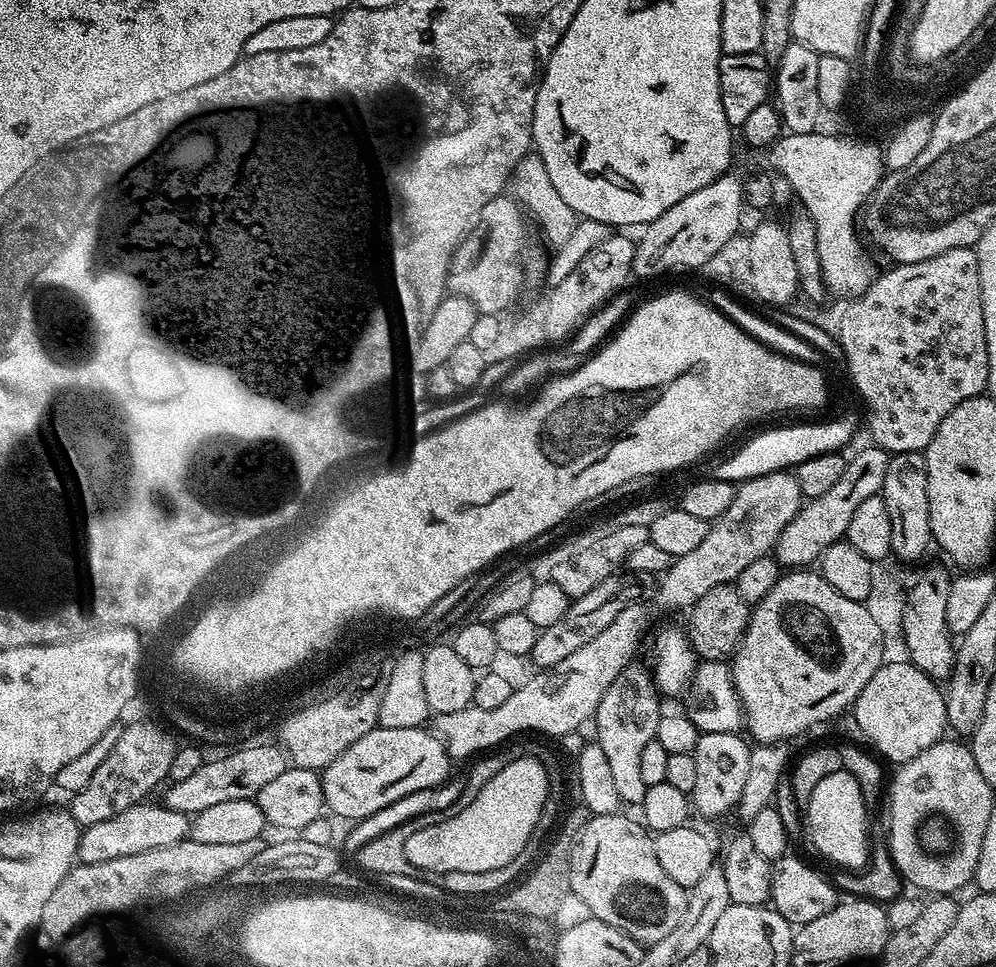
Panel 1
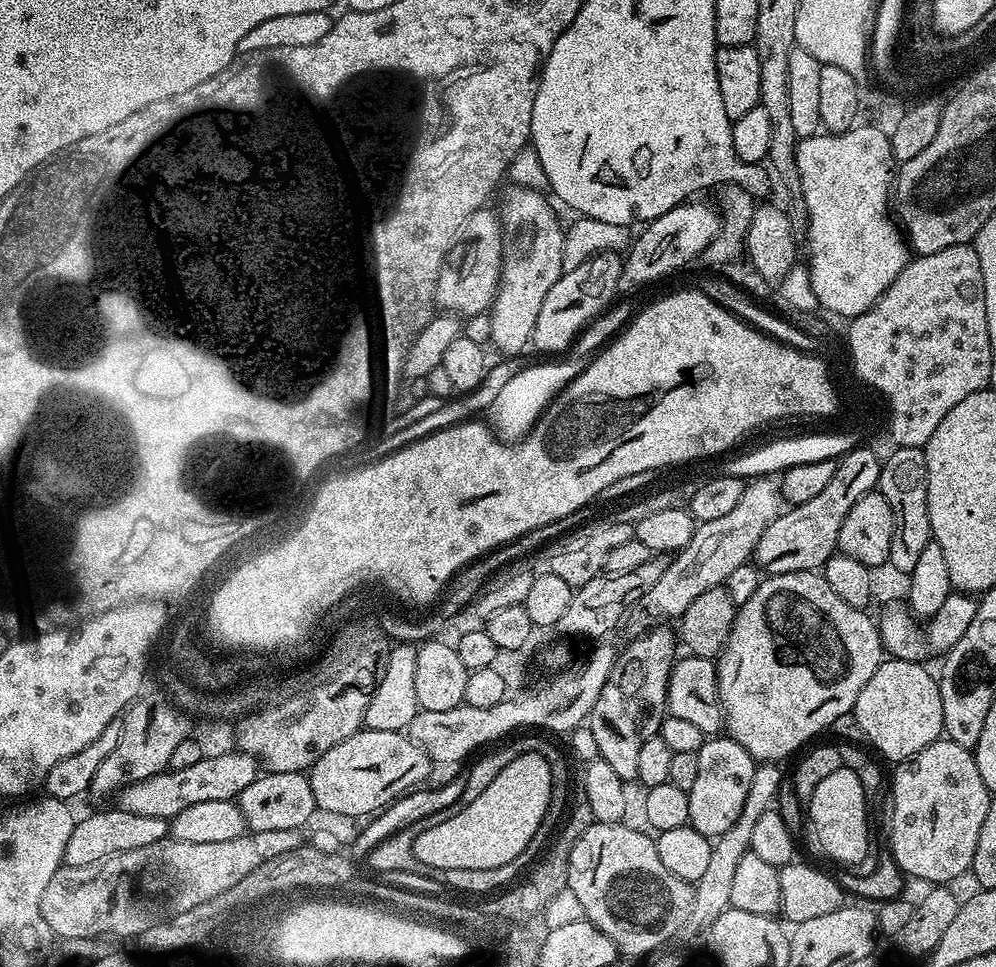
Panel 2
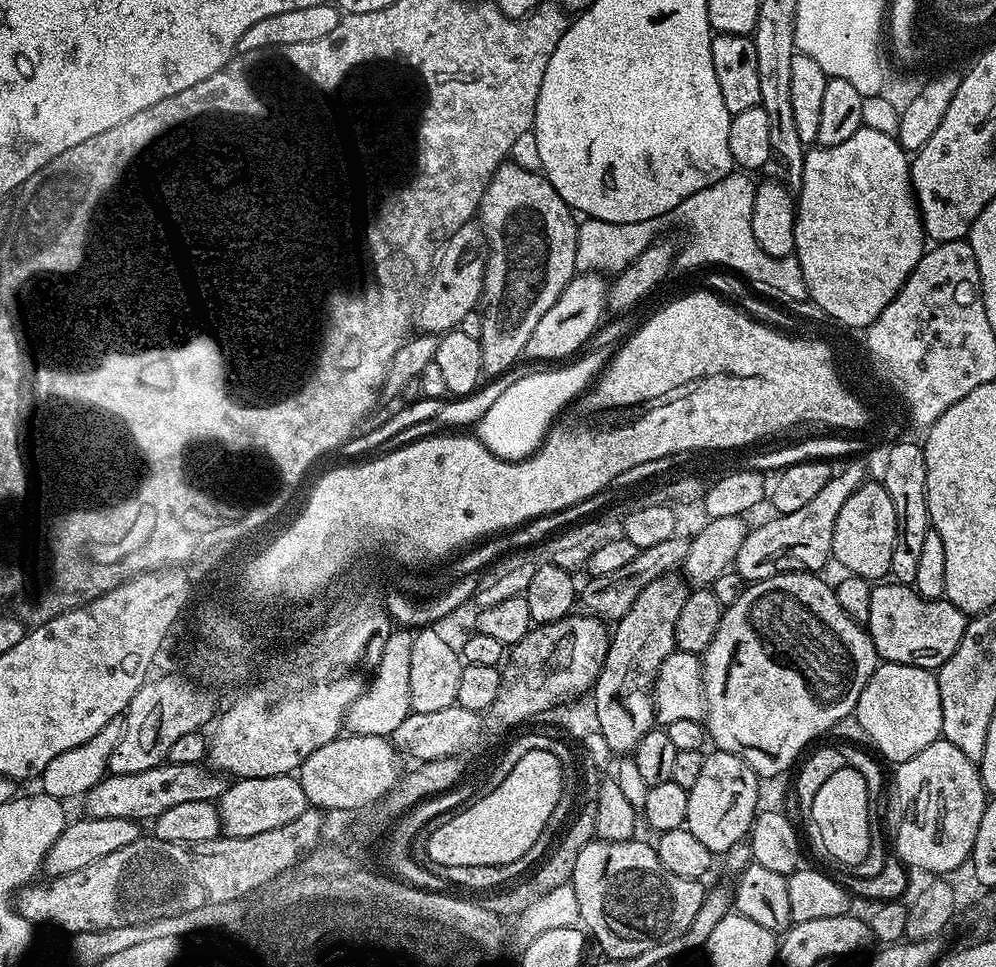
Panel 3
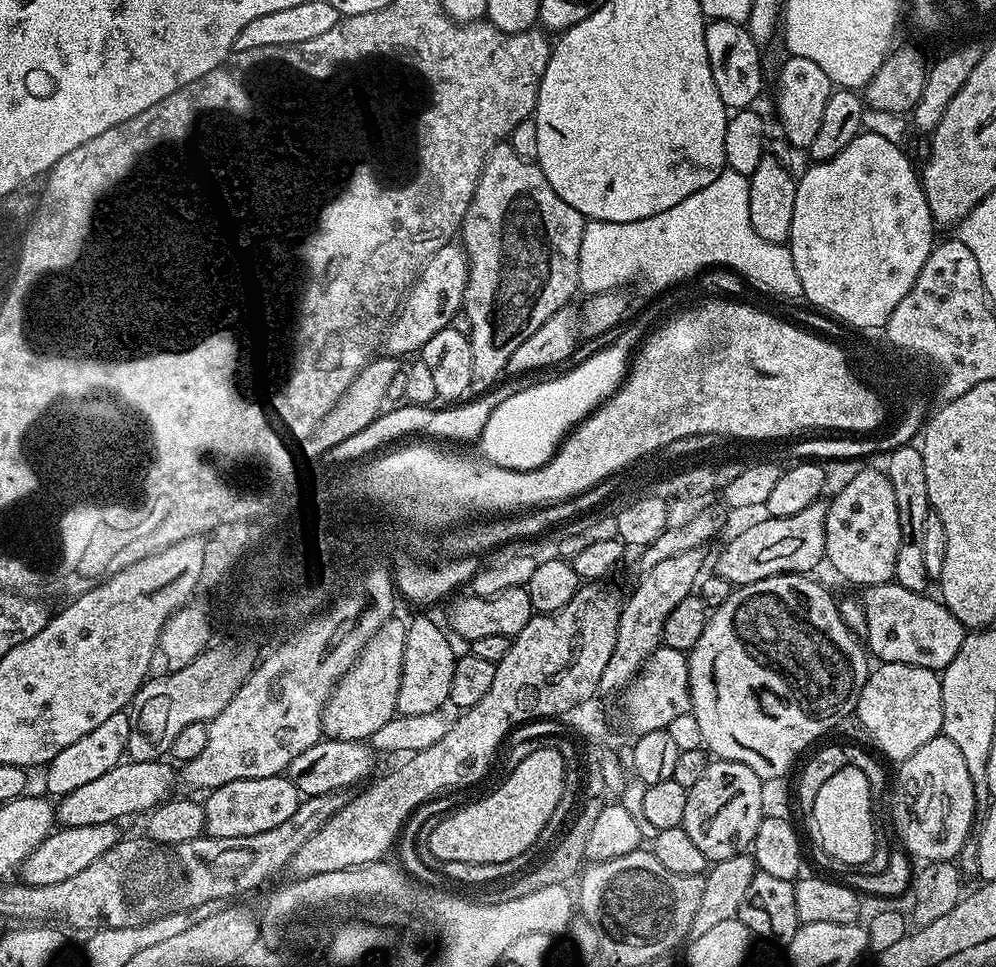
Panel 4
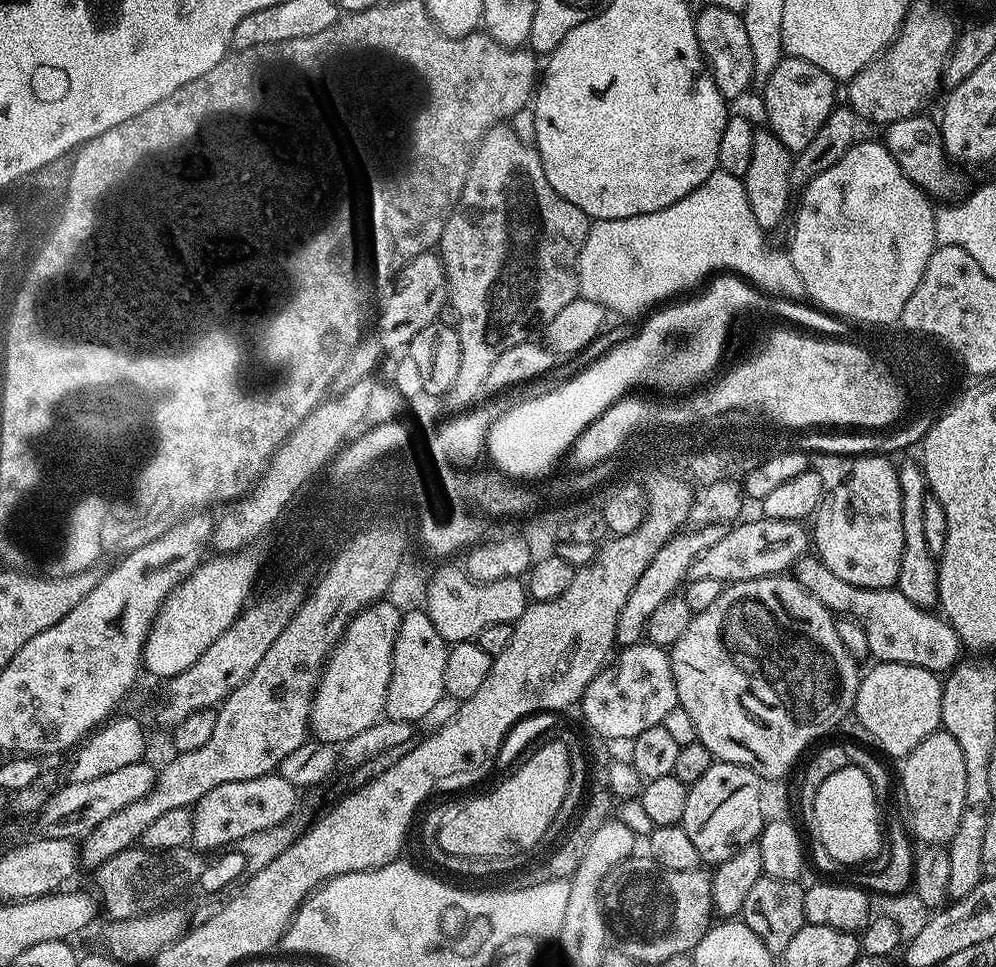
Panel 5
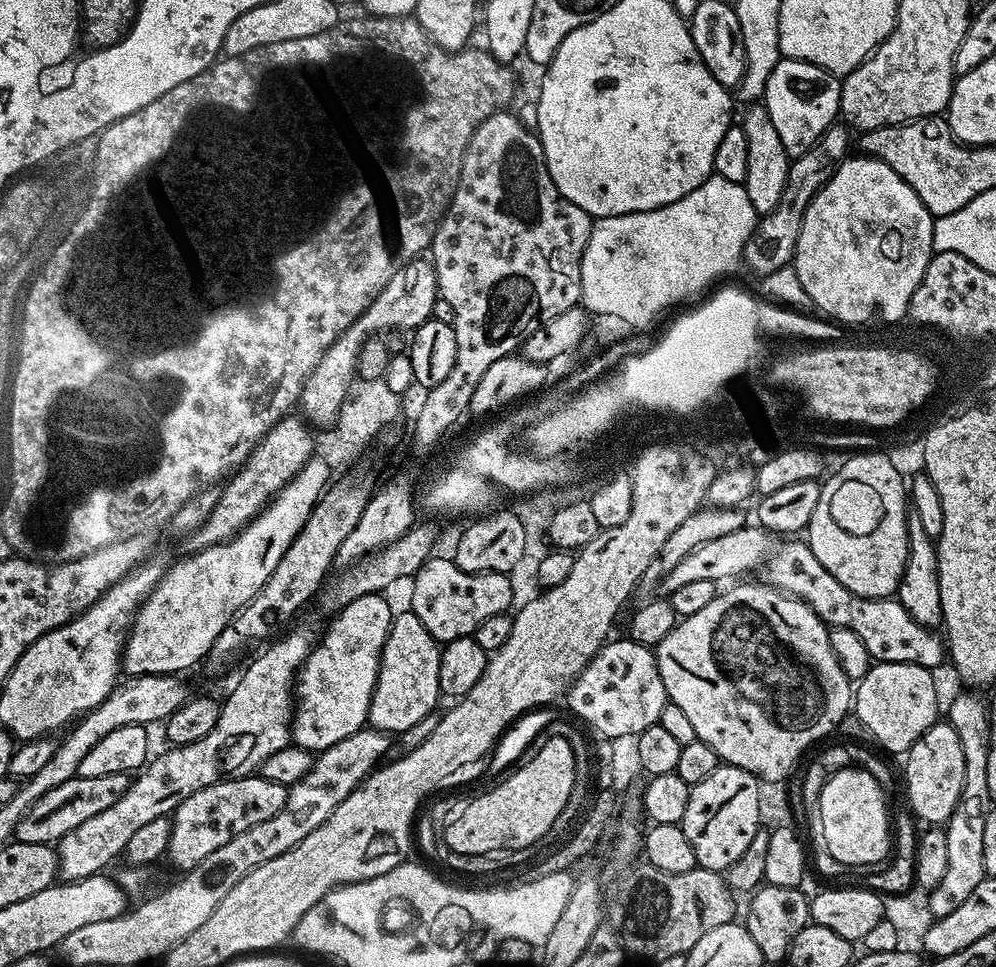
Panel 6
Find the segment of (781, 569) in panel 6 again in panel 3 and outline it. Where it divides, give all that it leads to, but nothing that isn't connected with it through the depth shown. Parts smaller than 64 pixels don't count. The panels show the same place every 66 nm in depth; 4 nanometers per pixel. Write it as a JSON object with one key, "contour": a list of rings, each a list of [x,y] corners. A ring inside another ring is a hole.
{"contour":[[[880,582],[875,585],[870,594],[870,614],[866,621],[868,637],[874,642],[877,657],[885,664],[905,664],[919,668],[939,670],[958,650],[958,642],[962,642],[962,634],[966,634],[969,617],[965,616],[958,606],[954,606],[946,598],[924,600],[916,589],[899,582]]]}

